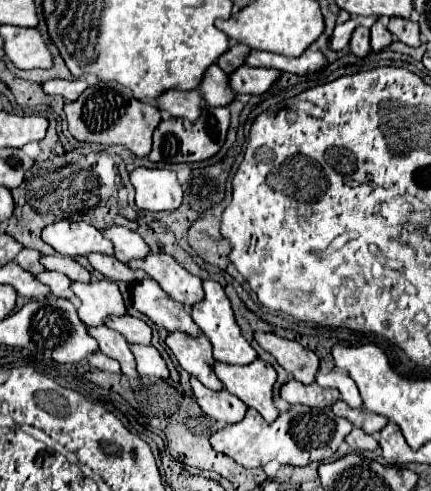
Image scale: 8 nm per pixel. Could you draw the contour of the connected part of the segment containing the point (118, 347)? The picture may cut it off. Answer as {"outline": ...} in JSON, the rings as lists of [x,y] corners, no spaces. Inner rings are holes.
{"outline":[[[99,325],[99,327],[87,327],[87,333],[91,337],[97,339],[99,343],[99,351],[109,355],[111,359],[117,359],[121,363],[121,371],[127,377],[139,377],[137,369],[135,369],[135,357],[131,355],[129,343],[125,341],[125,337],[113,329],[109,329],[107,325]]]}

